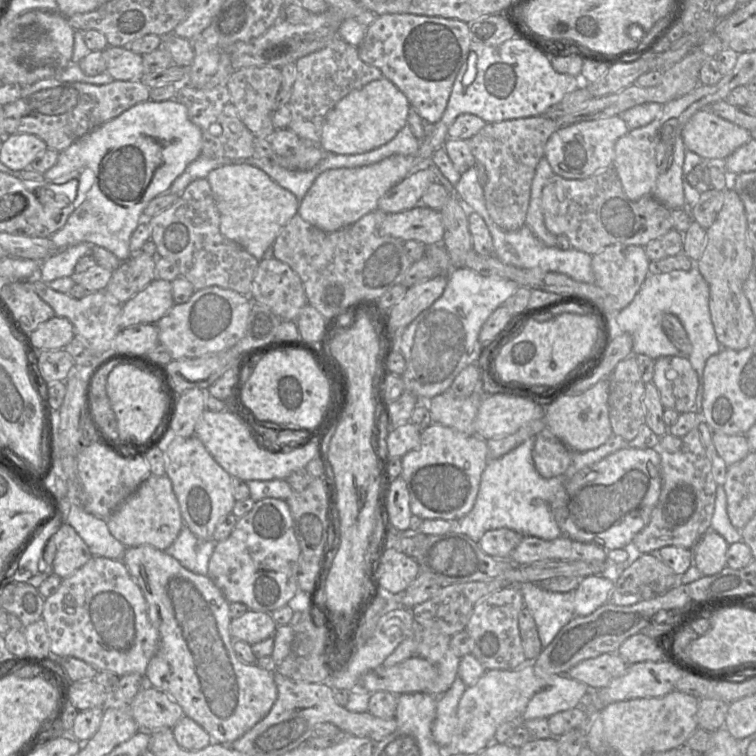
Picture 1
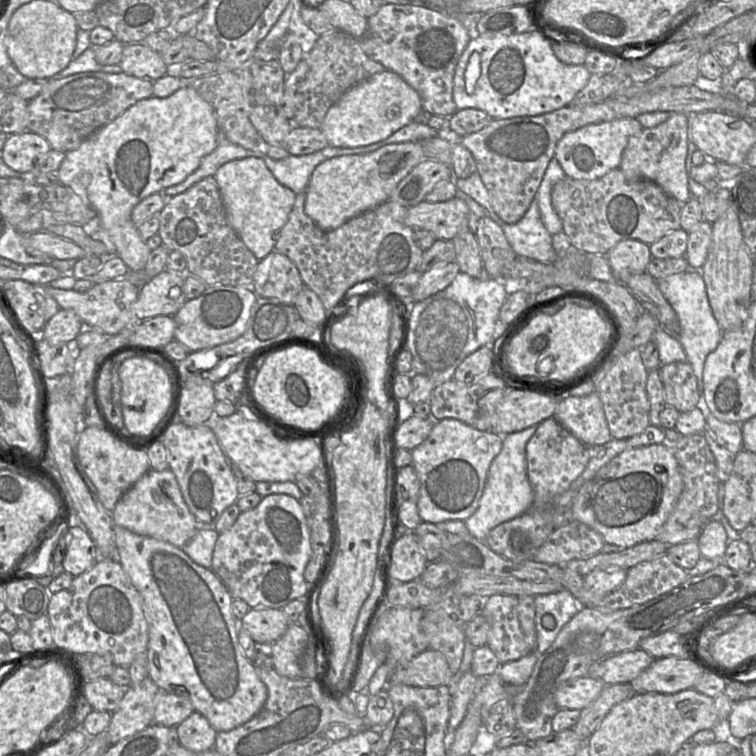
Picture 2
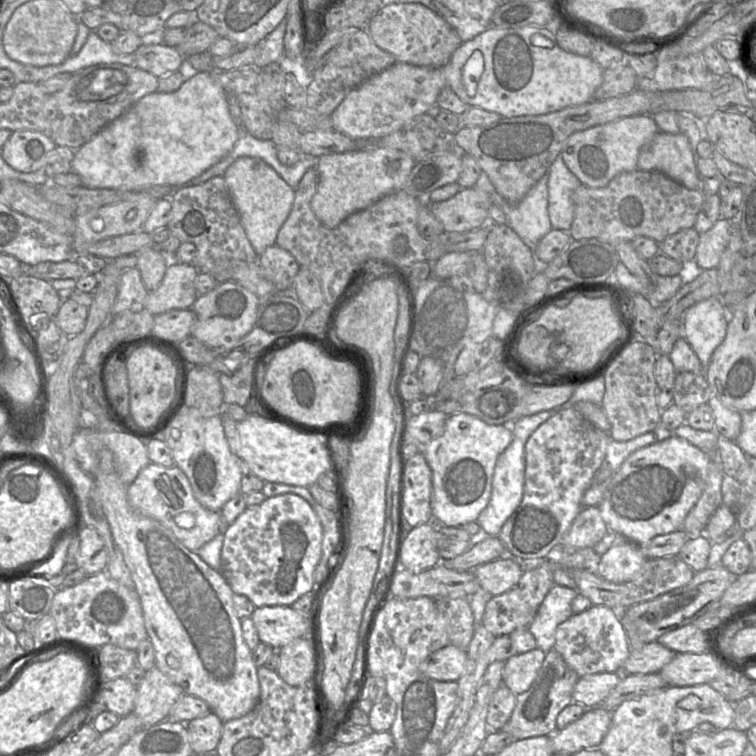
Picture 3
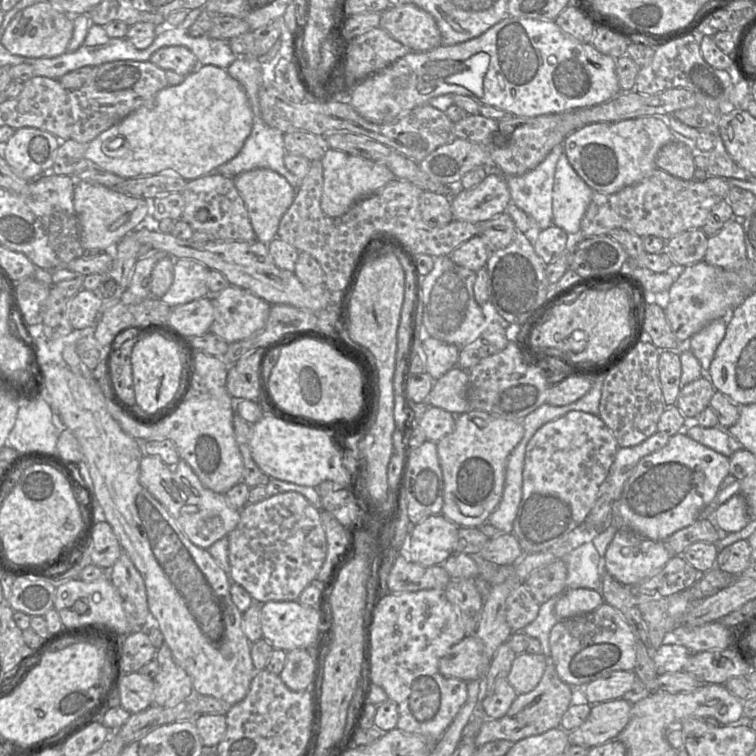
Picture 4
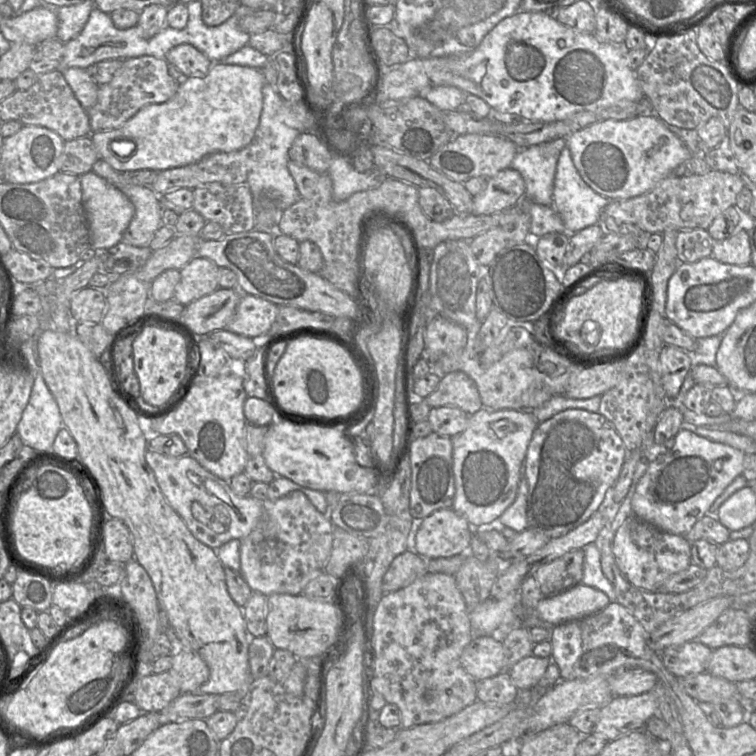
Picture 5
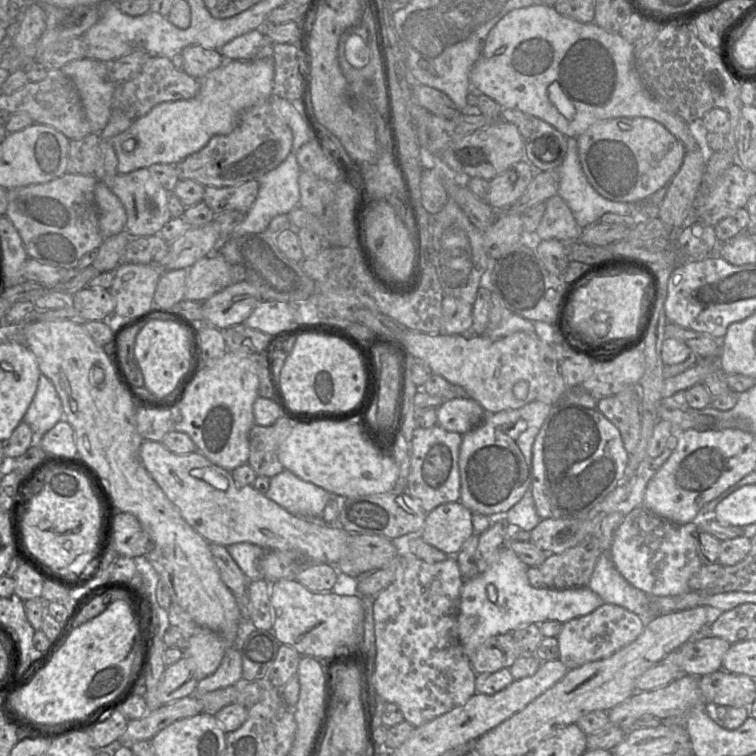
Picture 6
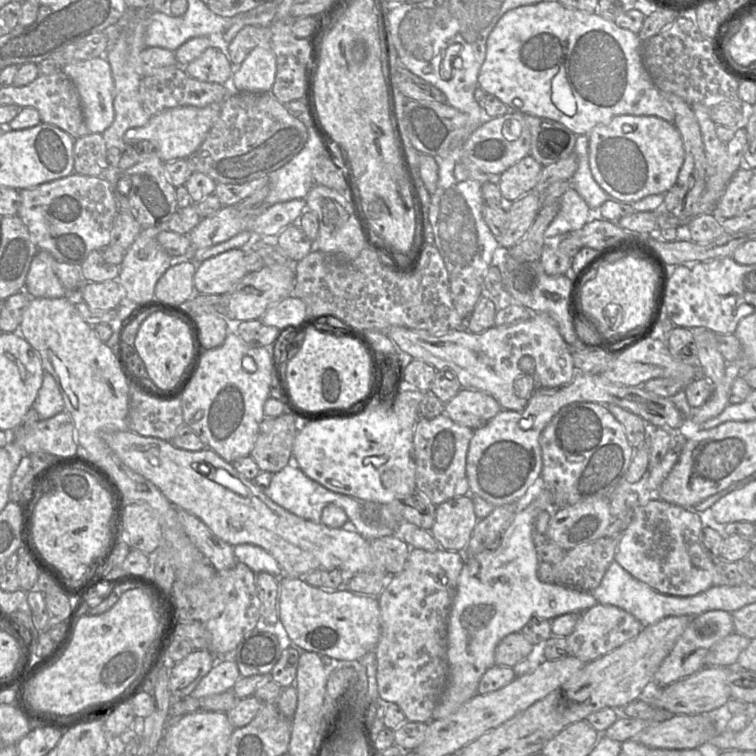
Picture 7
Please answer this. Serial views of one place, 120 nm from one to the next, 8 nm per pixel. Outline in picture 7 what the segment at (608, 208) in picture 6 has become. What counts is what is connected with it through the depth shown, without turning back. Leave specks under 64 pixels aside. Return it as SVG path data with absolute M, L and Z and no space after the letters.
M578 135L574 153L577 156L577 170L570 180L570 185L584 199L589 208L596 213L598 208L607 200L615 200L607 194L594 180L588 154L588 135Z

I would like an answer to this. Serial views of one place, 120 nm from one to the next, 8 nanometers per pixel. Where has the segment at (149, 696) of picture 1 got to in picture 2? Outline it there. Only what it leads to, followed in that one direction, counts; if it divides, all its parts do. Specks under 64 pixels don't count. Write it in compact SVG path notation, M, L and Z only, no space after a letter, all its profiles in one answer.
M160 690L155 705L154 723L175 728L194 711L195 709L189 699Z

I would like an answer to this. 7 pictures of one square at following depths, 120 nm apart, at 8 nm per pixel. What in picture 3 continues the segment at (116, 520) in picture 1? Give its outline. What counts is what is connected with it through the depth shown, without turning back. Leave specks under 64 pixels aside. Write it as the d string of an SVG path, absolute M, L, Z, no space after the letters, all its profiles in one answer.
M150 462L129 486L127 496L136 512L160 522L191 551L198 551L216 535L223 533L225 525L220 511L208 510L196 500L187 476L176 465L164 467Z

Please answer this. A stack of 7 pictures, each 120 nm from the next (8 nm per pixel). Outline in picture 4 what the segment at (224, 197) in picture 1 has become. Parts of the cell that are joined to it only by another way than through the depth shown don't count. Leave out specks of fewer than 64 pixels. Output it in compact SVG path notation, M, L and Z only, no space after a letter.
M267 168L242 172L233 182L244 201L257 241L268 244L277 236L280 220L294 201L296 189L283 176Z

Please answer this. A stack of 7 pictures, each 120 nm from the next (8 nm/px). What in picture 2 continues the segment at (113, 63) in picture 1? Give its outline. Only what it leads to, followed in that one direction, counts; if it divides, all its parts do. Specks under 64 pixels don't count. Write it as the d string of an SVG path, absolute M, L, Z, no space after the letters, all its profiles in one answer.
M143 42L126 44L118 65L122 72L126 74L150 79L153 82L164 76L168 67L161 54L152 50Z

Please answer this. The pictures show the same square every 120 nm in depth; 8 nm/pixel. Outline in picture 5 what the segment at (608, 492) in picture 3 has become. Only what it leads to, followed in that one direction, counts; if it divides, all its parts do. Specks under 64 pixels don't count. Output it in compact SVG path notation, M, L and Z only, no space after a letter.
M680 429L674 446L650 462L638 481L631 501L633 515L663 531L685 535L724 489L742 475L745 455L730 445Z

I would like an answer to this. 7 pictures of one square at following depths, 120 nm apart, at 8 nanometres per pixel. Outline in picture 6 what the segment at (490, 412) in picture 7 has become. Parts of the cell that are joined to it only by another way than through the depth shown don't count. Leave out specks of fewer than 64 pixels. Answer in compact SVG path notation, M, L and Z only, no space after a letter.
M469 396L445 401L437 408L437 424L447 431L465 434L479 425L486 411Z

